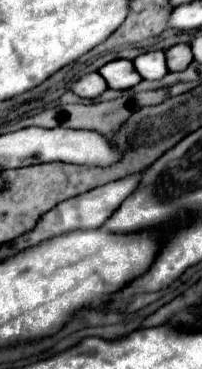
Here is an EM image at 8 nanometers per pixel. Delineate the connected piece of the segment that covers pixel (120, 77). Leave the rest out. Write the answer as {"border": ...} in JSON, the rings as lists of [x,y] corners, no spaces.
{"border":[[[128,59],[110,61],[98,73],[106,79],[110,89],[130,89],[142,81],[140,73],[134,71],[134,63]]]}

